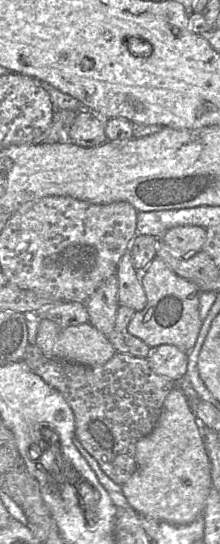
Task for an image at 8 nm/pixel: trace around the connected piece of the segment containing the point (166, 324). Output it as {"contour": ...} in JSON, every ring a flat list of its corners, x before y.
{"contour":[[154,257,141,272,140,281,147,302,144,309,135,311,127,326,128,332,144,341,151,349,169,344,188,354,197,340,203,322,199,316,199,294,202,291,194,282,177,275,159,257]]}

